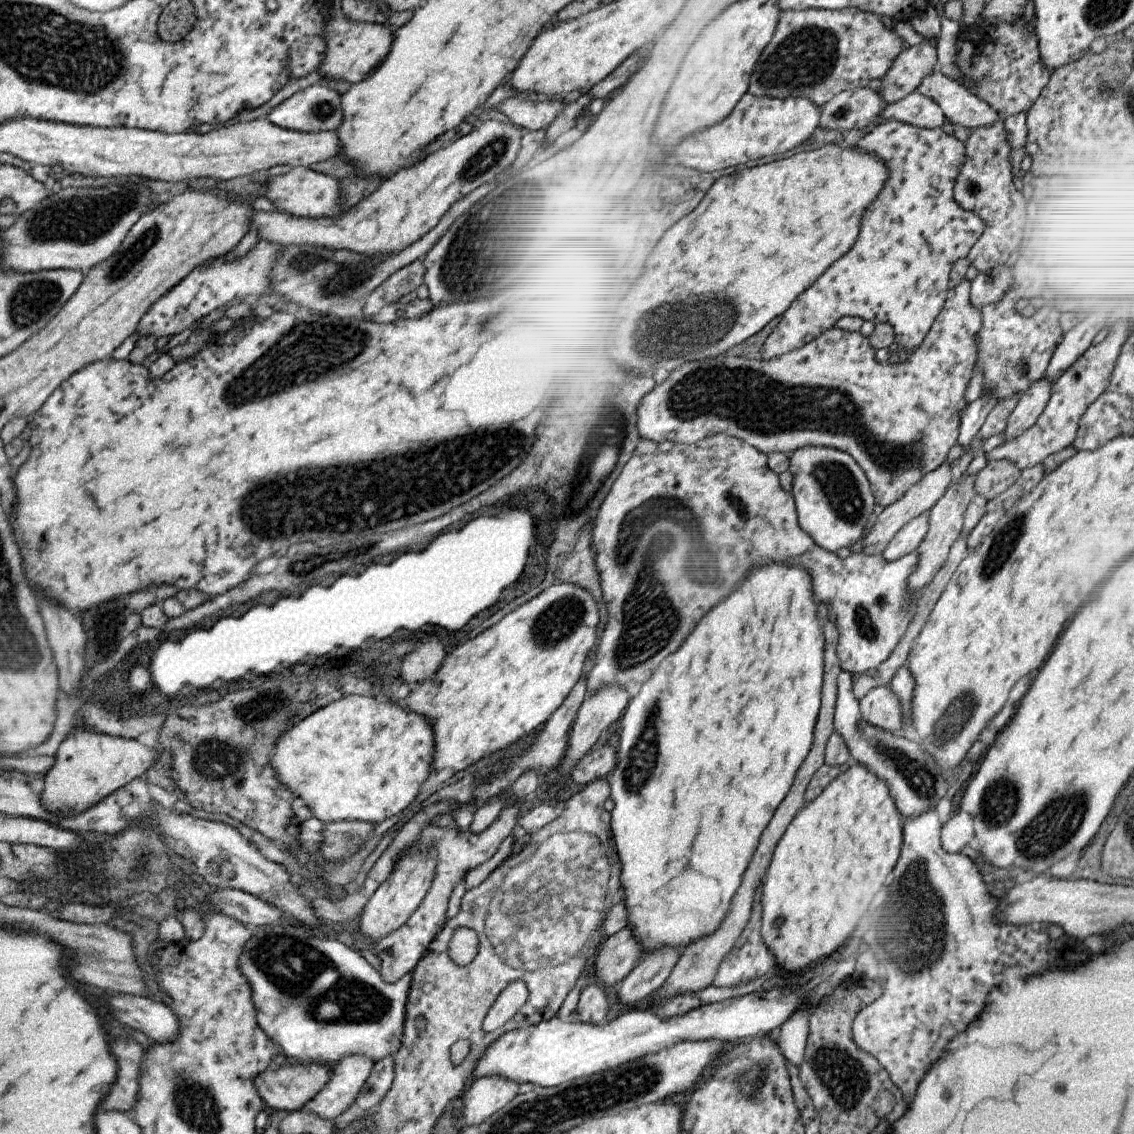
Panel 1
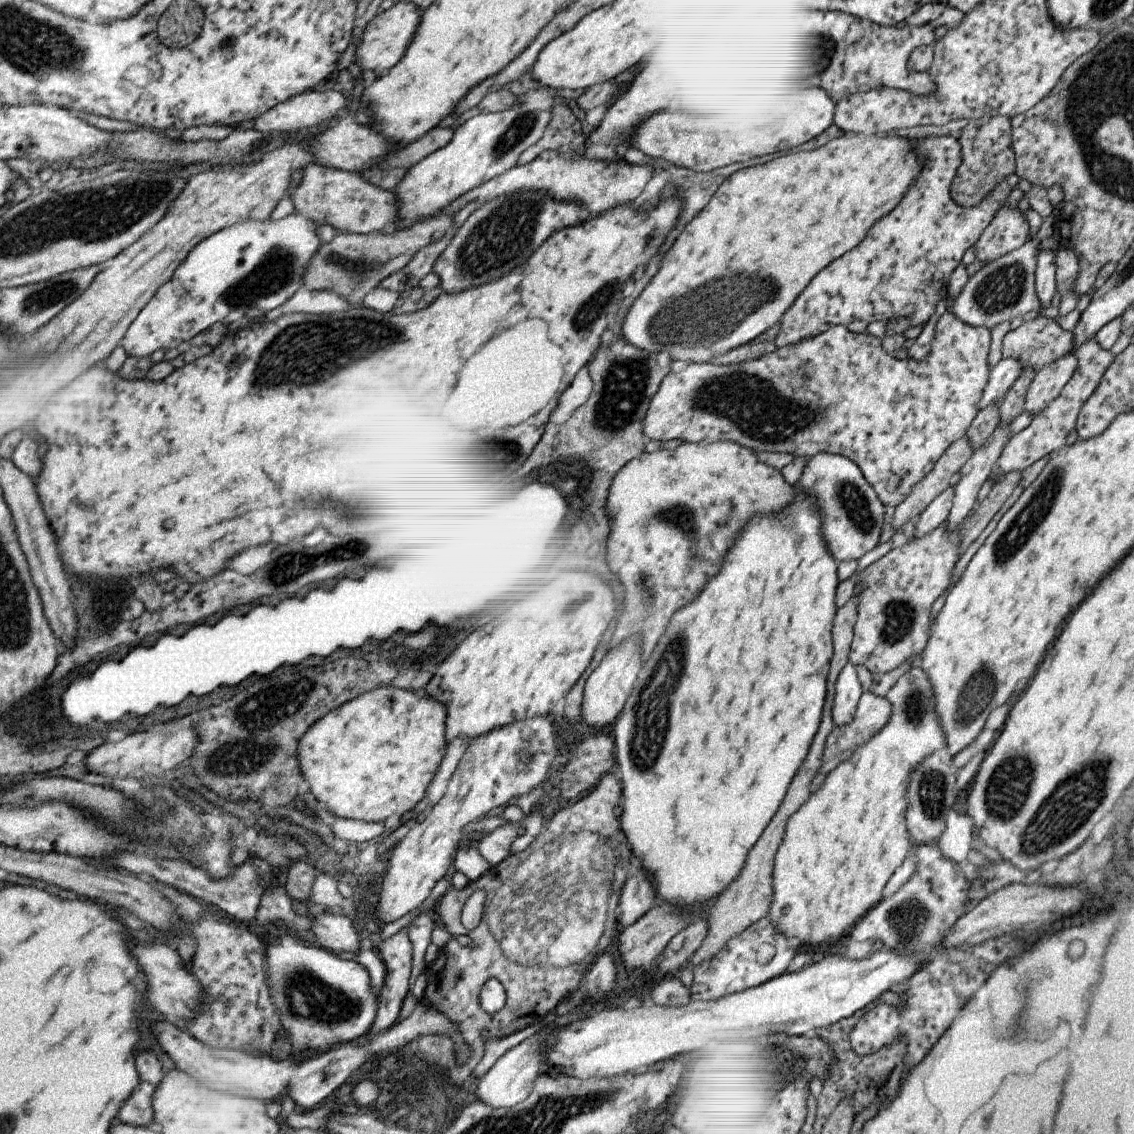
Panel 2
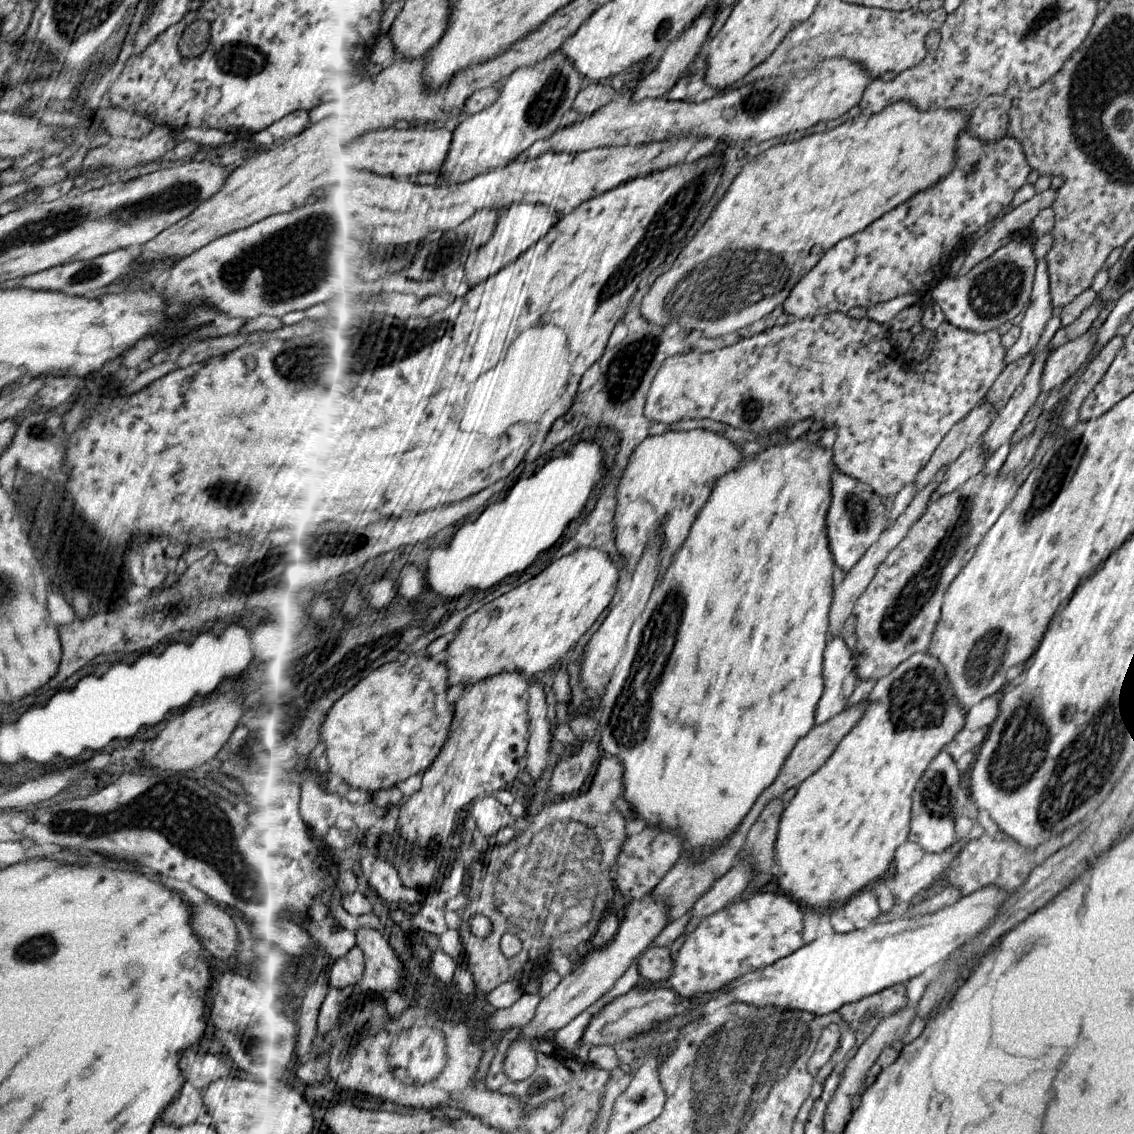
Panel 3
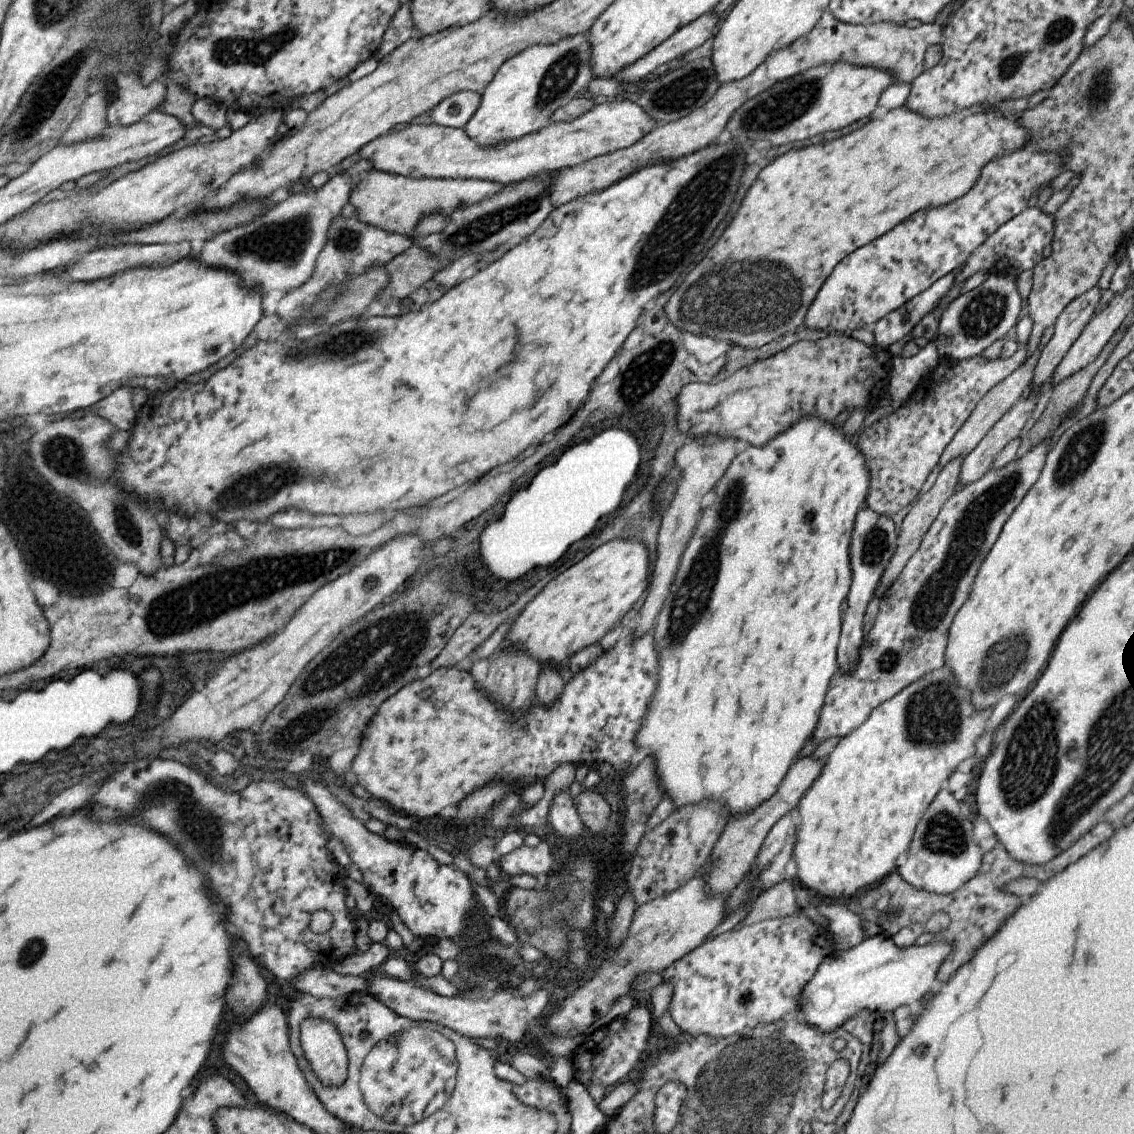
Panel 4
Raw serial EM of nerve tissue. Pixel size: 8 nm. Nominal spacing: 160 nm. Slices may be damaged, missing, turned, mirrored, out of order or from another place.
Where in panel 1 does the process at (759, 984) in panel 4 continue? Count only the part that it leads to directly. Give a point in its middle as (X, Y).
(743, 964)

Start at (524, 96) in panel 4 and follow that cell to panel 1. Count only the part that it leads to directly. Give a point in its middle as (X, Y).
(409, 205)

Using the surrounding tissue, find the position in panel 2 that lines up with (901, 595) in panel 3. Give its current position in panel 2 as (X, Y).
(908, 607)

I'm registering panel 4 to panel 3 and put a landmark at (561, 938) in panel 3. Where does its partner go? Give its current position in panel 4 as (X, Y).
(564, 958)

